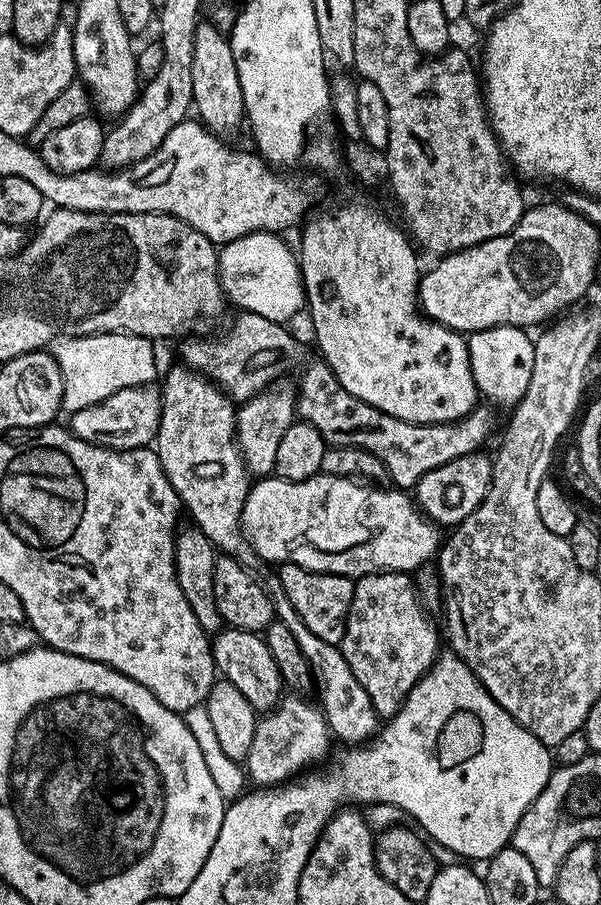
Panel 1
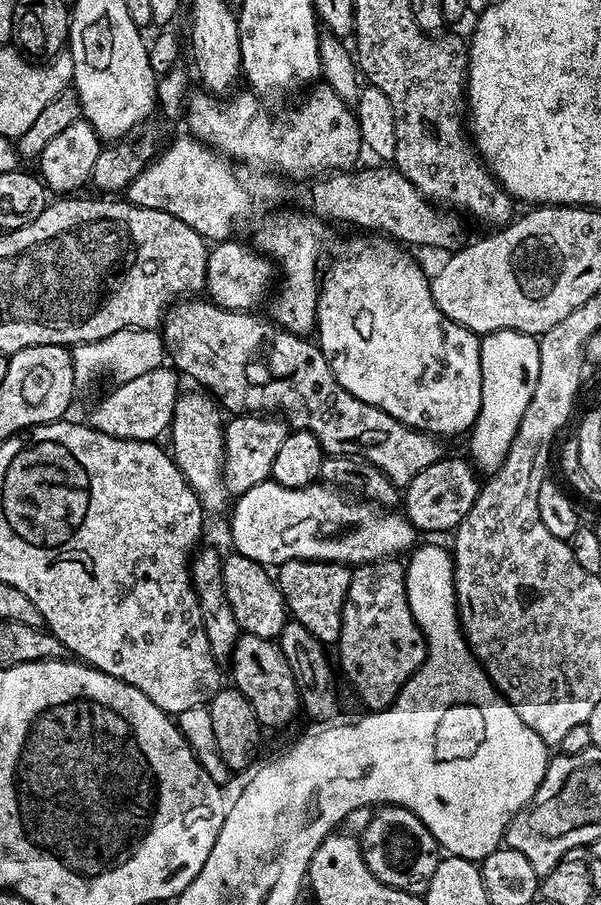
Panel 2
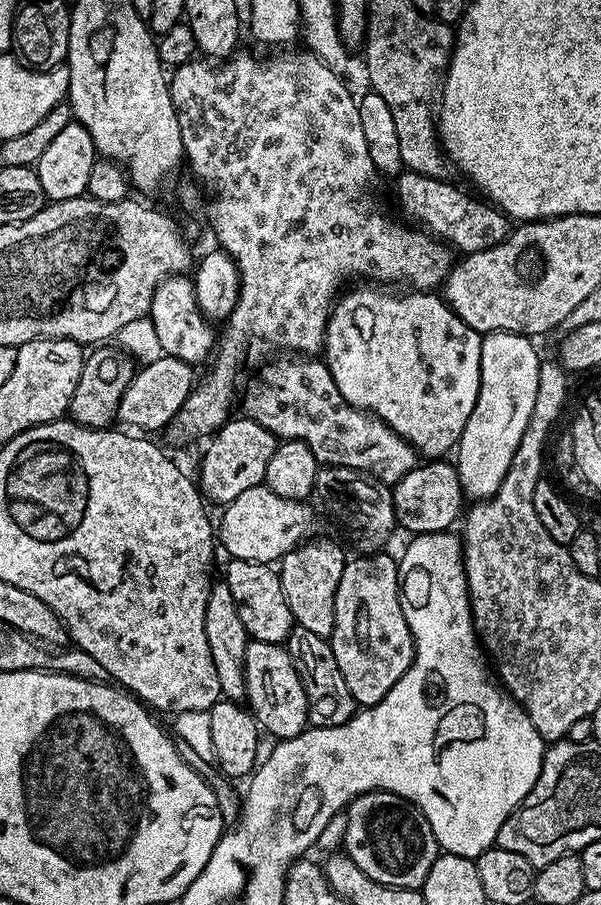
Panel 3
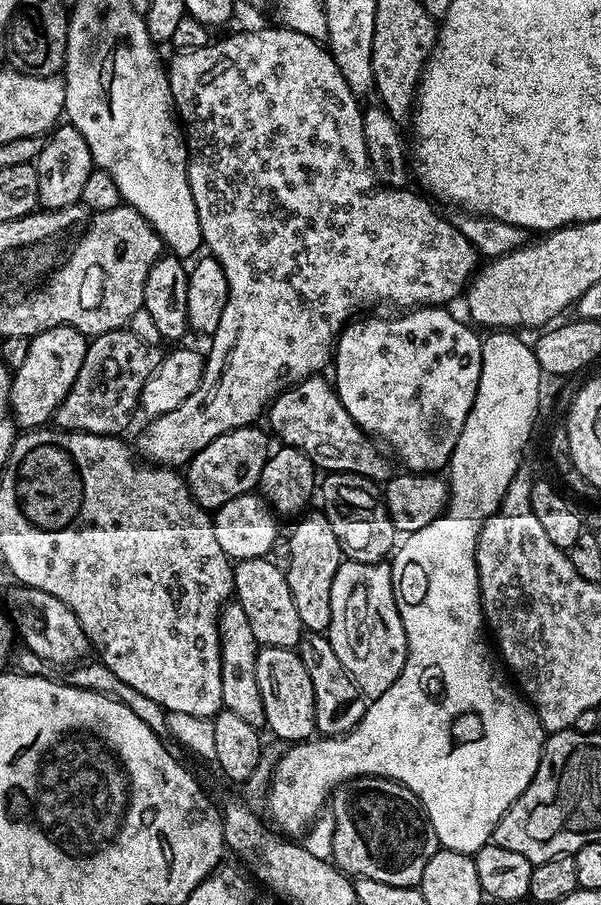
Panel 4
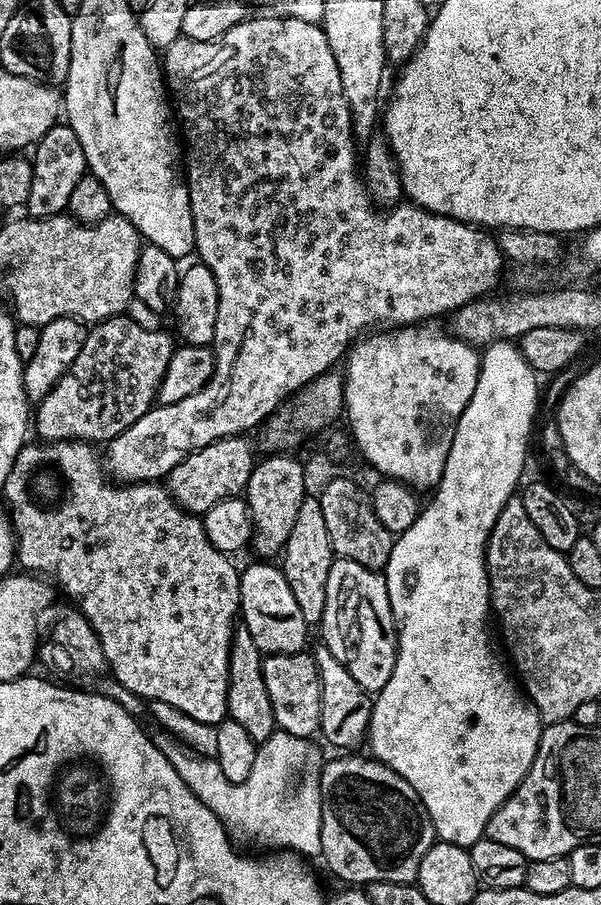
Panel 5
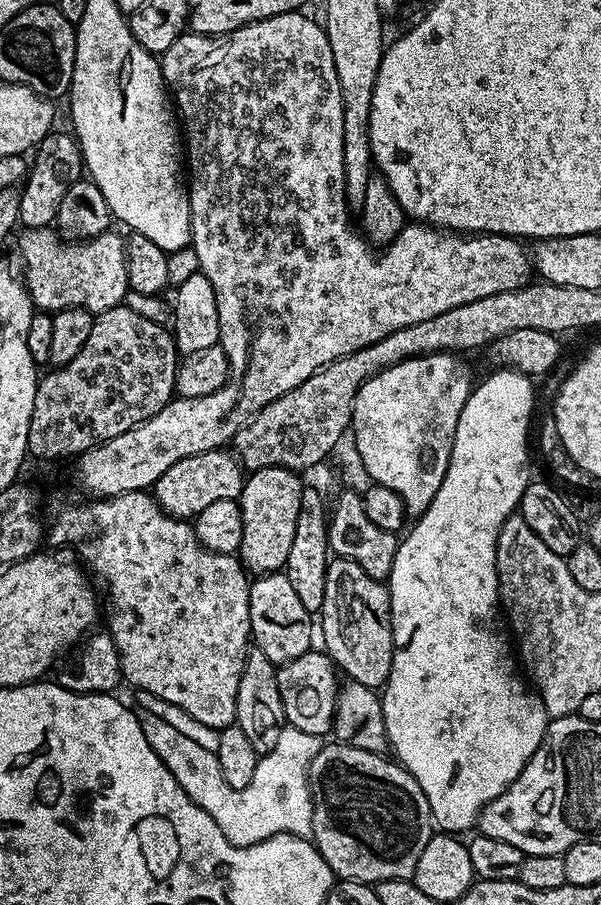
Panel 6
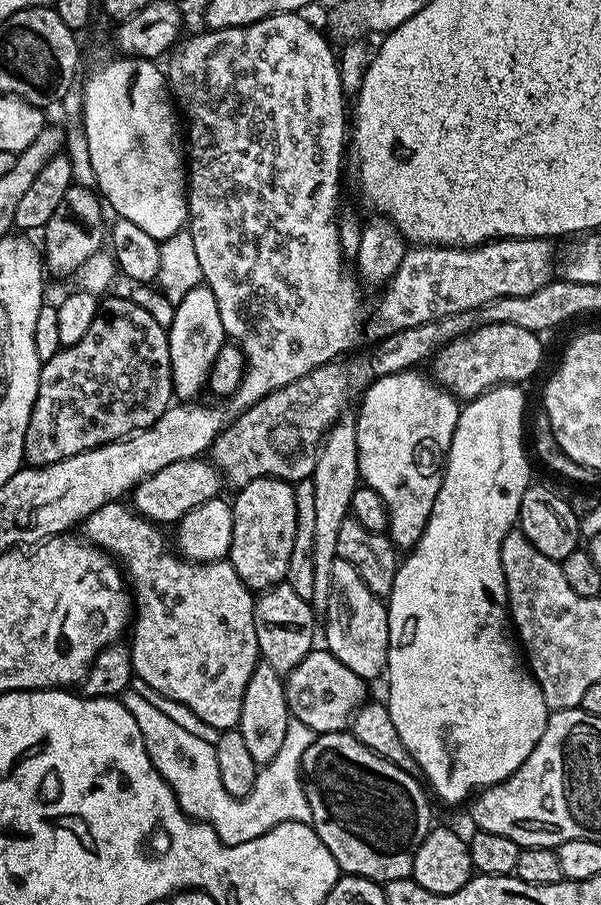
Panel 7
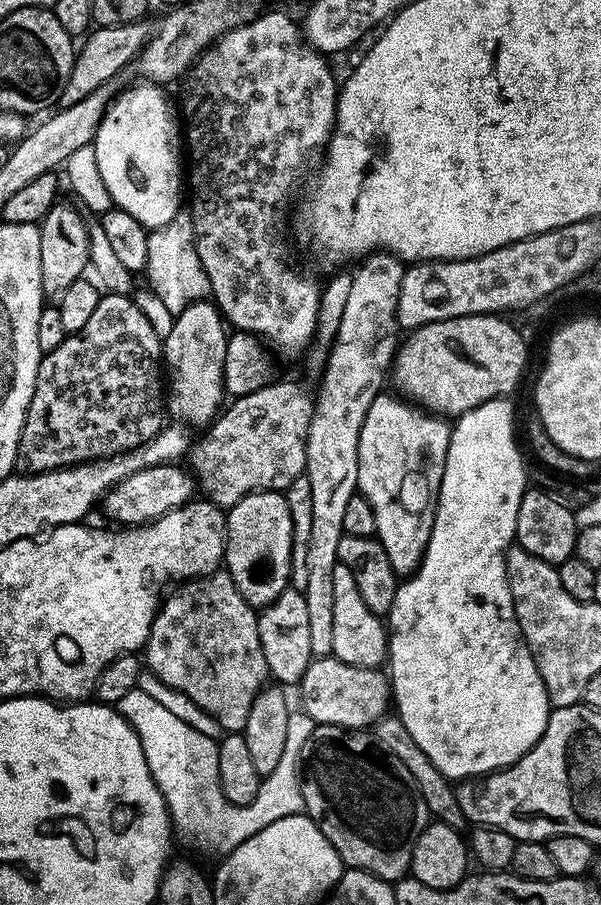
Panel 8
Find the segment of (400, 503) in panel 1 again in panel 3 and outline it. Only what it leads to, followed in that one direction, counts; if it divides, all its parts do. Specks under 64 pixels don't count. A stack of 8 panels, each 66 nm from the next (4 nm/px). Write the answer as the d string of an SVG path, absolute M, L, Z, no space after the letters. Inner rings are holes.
M263 484L254 486L238 494L238 498L234 498L223 509L224 517L218 520L219 543L234 560L249 560L259 564L279 562L311 530L312 512L308 506L298 500L282 498Z

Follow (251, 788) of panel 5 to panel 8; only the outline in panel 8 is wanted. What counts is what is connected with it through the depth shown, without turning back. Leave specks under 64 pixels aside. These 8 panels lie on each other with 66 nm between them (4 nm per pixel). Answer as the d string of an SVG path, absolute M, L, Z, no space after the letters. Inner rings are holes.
M137 686L134 690L130 690L130 694L123 696L115 705L117 712L122 714L122 718L126 718L126 722L130 722L130 726L134 730L134 734L138 734L138 742L142 742L142 754L146 754L146 766L150 768L150 774L154 778L154 782L158 786L158 790L162 794L162 798L168 804L168 812L172 816L172 826L177 833L185 832L186 835L192 836L192 840L200 848L209 848L212 852L220 852L219 854L227 854L234 852L242 842L246 842L246 838L254 838L254 834L258 834L258 830L266 830L266 826L270 826L270 822L278 822L278 818L286 818L287 816L299 816L304 812L305 789L300 789L301 769L298 767L300 762L300 751L302 746L306 746L306 738L310 738L310 734L315 730L316 723L311 720L302 710L292 710L288 713L288 721L286 722L286 750L282 754L282 762L278 762L276 769L269 776L263 777L260 781L260 789L254 798L254 802L249 804L231 804L222 794L222 786L218 782L218 744L217 741L206 738L206 734L198 734L198 730L194 730L194 726L186 726L186 722L182 722L182 718L177 718L170 710L166 710L166 706L154 702L154 698L150 698L150 694L146 694L146 690L142 690Z

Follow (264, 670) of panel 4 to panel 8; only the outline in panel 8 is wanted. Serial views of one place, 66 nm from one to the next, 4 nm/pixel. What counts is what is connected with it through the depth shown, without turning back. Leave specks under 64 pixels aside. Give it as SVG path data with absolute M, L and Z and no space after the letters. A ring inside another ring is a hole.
M335 656L313 659L298 685L299 707L317 724L333 724L353 730L368 730L389 711L390 680L383 671L350 666Z

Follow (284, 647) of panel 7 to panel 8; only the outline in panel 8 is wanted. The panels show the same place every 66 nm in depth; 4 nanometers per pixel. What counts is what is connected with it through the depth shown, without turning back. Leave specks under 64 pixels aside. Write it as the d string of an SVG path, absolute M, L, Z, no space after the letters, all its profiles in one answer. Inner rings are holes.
M289 586L272 604L267 604L258 616L258 638L266 658L268 675L277 685L299 685L314 659L310 650L310 622L306 618L306 598L303 591Z

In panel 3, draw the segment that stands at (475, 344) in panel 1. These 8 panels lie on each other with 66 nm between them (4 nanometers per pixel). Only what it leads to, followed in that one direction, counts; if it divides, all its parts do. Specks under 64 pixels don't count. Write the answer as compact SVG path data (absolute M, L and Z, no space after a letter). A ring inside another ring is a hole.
M490 332L481 339L482 362L478 402L474 402L474 414L470 414L470 422L466 422L466 430L462 430L462 438L454 452L456 473L460 475L464 495L473 501L487 500L495 494L498 486L502 486L502 478L506 478L510 470L514 450L518 450L518 442L522 442L522 434L526 434L530 414L534 414L534 398L538 398L538 374L542 356L536 353L532 344L535 343L529 337L513 332Z

